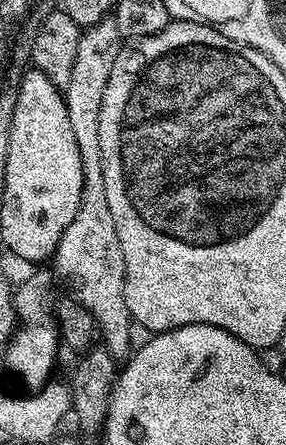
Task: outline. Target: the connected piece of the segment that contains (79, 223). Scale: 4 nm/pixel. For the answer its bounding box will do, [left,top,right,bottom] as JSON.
[51,17,134,360]

